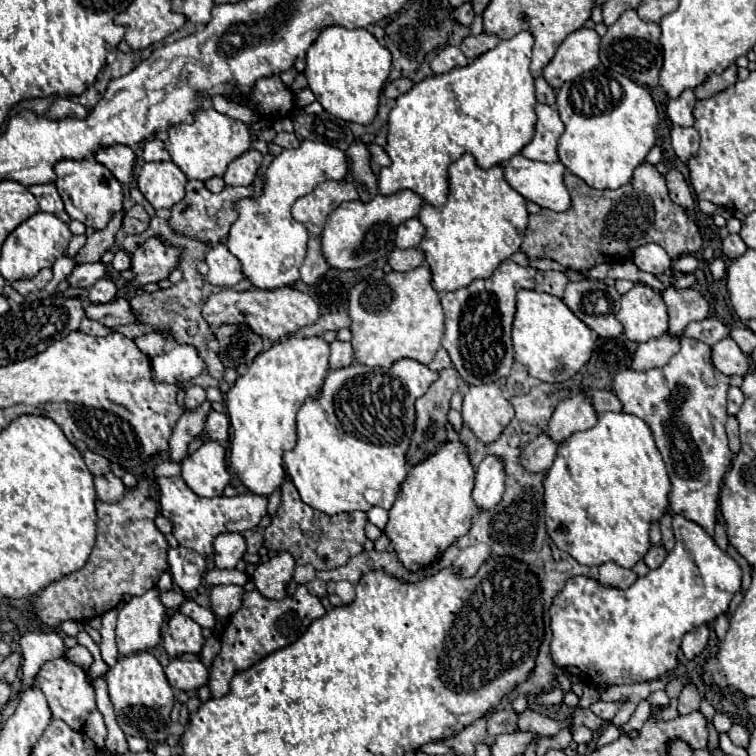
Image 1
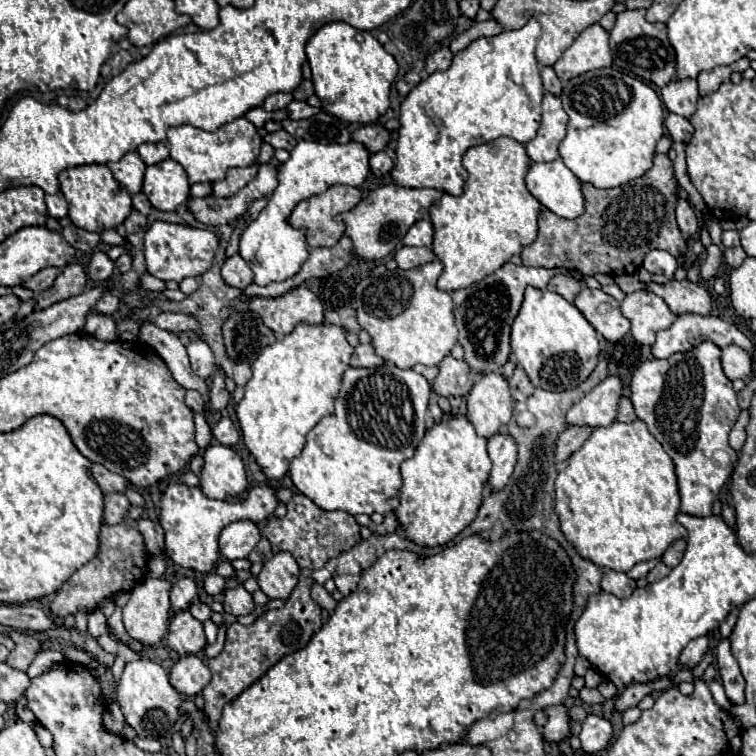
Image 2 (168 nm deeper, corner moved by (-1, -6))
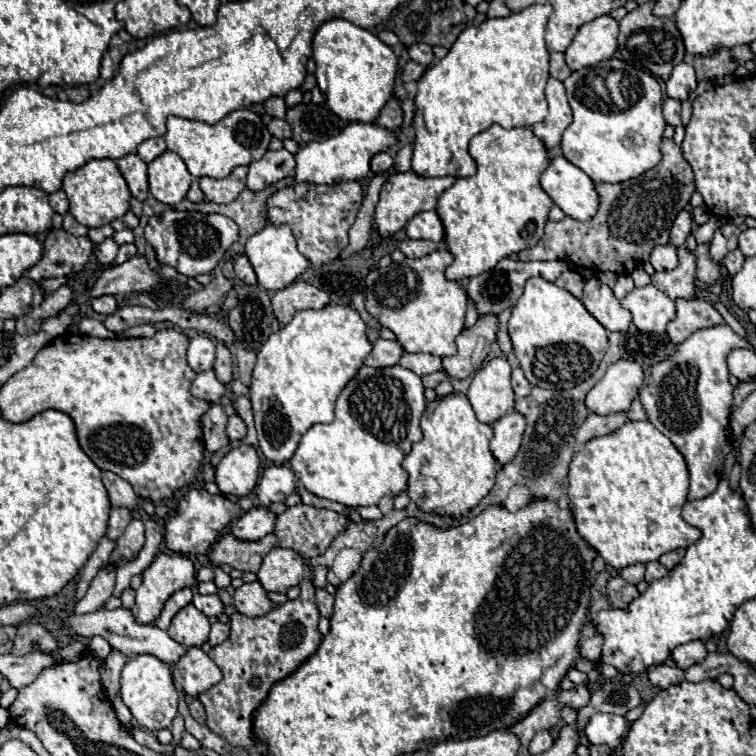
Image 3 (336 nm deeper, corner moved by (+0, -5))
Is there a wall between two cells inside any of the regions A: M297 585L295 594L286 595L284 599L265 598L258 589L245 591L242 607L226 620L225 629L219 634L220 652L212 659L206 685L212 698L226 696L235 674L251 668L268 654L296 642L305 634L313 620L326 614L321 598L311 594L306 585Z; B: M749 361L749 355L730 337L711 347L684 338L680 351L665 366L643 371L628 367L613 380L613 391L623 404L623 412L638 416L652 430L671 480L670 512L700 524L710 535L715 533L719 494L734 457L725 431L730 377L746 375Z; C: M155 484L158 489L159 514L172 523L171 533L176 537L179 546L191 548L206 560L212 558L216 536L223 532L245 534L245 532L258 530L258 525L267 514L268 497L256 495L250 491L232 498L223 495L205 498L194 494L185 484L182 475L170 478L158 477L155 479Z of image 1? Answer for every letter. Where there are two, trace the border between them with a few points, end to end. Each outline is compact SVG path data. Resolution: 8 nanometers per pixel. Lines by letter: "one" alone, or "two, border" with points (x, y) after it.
A: one
B: two, border (711, 347), (711, 361), (713, 365), (729, 377)
C: one

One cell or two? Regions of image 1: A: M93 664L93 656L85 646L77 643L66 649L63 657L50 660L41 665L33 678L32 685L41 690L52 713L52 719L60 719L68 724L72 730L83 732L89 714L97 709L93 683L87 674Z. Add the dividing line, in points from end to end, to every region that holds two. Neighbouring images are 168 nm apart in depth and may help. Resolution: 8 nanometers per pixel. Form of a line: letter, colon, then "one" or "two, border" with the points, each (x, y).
A: two, border (63, 657), (66, 657), (86, 671)

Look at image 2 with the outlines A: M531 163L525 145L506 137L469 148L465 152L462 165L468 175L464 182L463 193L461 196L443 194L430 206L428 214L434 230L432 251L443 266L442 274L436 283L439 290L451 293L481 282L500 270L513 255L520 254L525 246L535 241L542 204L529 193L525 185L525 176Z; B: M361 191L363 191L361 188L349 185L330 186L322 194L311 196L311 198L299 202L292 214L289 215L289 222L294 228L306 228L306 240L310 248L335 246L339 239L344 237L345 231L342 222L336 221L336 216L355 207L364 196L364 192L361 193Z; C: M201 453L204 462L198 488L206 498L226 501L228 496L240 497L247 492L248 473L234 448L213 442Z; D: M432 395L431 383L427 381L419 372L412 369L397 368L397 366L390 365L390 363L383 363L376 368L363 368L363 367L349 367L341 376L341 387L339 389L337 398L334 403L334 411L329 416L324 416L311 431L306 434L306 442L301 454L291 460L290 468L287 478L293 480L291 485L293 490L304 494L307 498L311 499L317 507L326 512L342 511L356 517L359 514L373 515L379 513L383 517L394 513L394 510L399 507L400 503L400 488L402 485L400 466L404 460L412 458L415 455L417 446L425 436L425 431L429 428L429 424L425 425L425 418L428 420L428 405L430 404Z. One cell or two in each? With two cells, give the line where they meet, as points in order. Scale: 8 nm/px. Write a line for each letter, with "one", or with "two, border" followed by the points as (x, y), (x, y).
A: one
B: one
C: one
D: one

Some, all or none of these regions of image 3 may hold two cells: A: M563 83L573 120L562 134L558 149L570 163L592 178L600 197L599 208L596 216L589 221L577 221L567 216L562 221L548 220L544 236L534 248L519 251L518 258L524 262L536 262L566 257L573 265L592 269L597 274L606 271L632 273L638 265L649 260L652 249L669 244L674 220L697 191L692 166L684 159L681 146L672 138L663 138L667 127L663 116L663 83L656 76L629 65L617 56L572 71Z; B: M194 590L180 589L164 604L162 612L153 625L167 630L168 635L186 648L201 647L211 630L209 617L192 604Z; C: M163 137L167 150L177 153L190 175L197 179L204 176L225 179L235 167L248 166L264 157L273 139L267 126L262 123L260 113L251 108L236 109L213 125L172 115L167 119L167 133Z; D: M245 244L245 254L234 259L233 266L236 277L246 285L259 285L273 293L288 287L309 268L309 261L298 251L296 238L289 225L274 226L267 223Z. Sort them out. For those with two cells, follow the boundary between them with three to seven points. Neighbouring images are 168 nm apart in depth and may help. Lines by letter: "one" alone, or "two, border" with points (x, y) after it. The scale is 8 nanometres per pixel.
A: two, border (663, 138), (660, 144), (661, 159), (654, 166), (642, 174), (620, 182), (595, 184)
B: two, border (191, 602), (188, 602), (171, 619), (167, 630)
C: one
D: two, border (245, 253), (256, 275), (257, 284)

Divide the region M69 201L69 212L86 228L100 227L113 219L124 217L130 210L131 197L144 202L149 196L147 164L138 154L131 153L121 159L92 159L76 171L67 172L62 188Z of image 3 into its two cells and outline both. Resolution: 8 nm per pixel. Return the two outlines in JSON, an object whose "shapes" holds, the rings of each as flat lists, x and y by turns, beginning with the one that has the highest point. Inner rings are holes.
{"shapes":[[[131,153,116,160,116,165,122,172,132,196,144,202,149,196,149,179,145,161,142,161,138,154]],[[92,159,76,171,67,172,61,189,68,198,69,212,86,228,109,224,130,210,132,194,114,159]]]}

